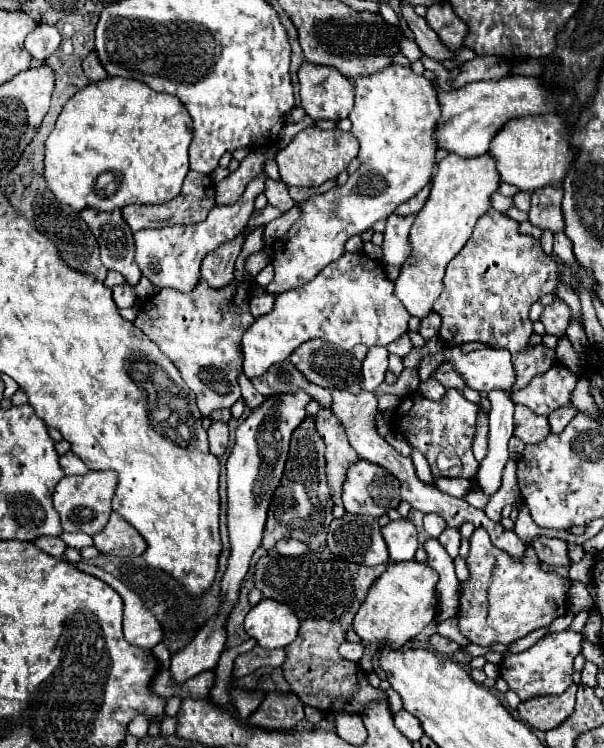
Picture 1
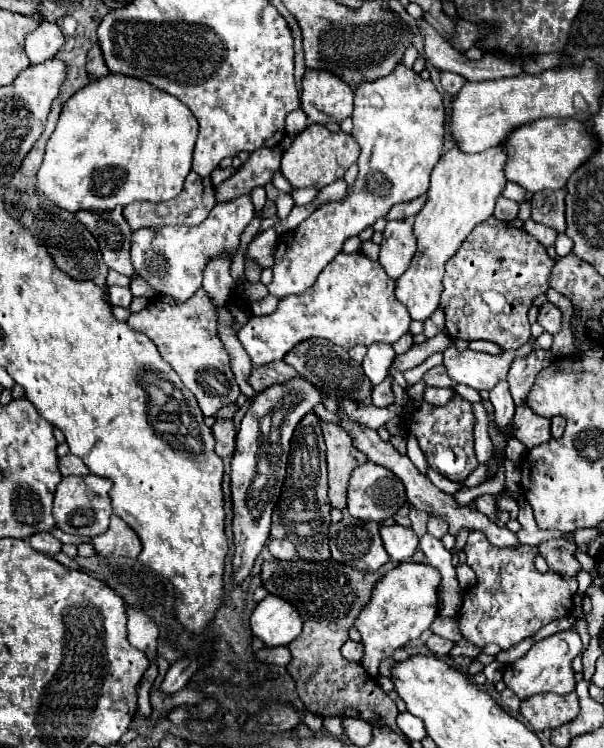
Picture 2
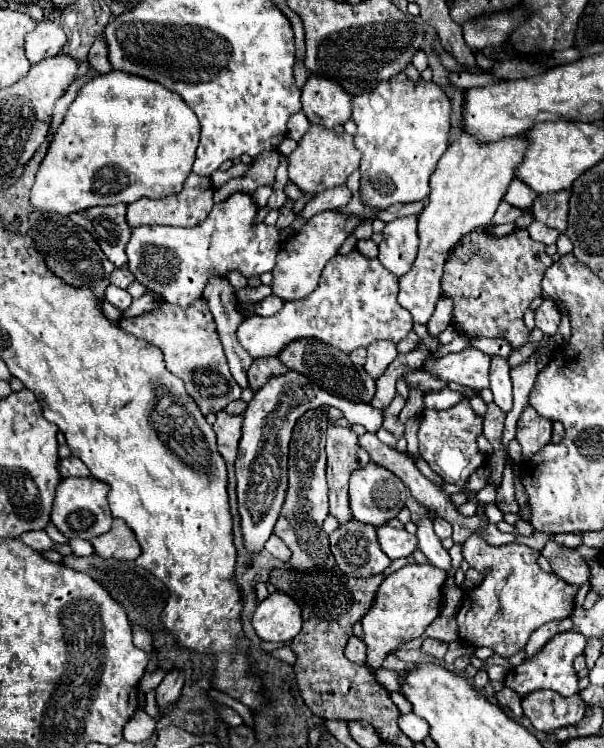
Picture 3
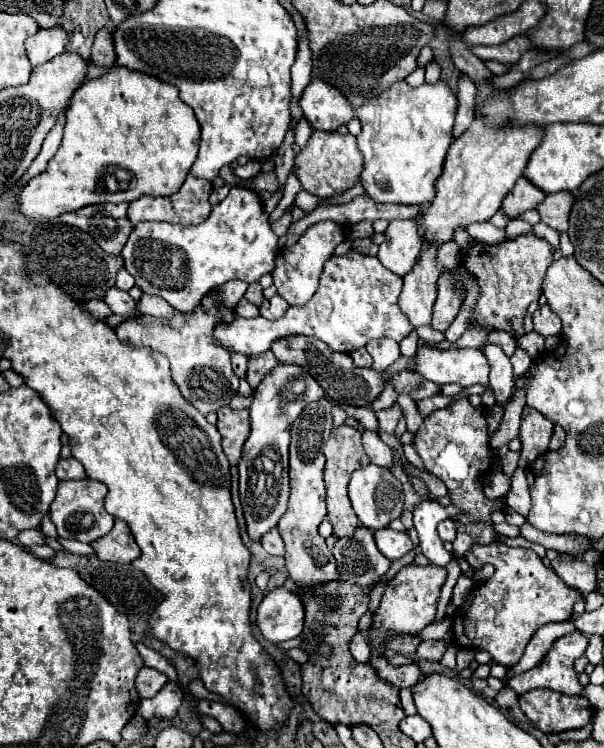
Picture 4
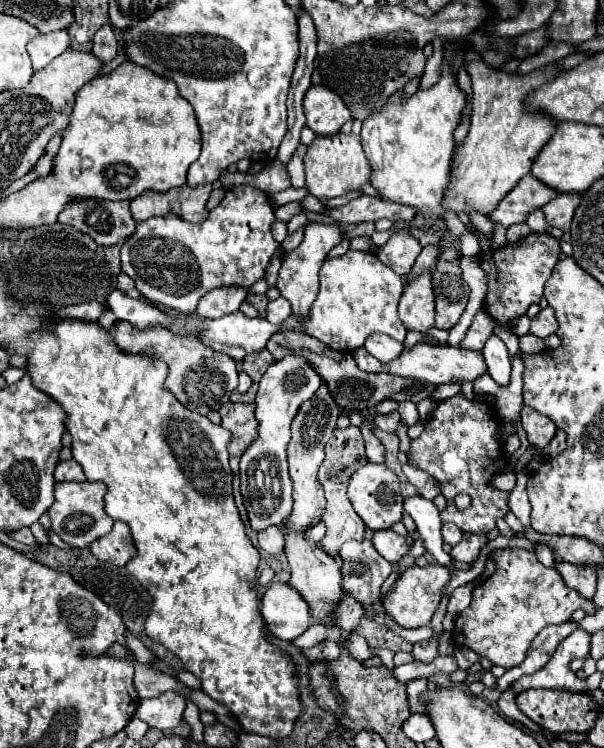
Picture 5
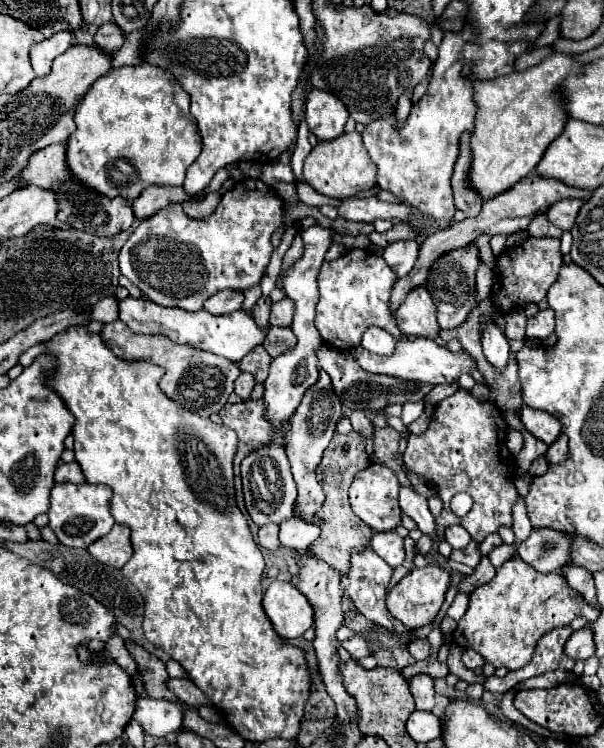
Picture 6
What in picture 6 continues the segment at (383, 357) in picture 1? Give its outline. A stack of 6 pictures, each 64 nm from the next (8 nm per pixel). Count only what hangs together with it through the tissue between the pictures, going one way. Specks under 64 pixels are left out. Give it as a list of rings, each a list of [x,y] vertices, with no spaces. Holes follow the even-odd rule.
[[[368,328],[362,336],[362,346],[378,356],[390,356],[396,350],[396,340],[382,328]]]

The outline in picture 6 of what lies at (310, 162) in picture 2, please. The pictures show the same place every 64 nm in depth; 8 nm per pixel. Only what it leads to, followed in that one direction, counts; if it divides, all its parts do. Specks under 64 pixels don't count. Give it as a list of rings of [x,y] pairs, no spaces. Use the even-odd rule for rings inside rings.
[[[358,132],[342,134],[334,140],[318,142],[304,160],[304,180],[318,192],[330,198],[350,198],[356,192],[376,186],[376,166],[372,164],[362,136]]]

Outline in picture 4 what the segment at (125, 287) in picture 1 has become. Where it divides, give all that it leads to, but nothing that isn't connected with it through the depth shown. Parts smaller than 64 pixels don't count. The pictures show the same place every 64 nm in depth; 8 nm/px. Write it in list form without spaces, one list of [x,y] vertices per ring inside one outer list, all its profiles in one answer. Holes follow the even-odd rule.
[[[110,288],[104,296],[106,304],[116,312],[116,314],[126,314],[126,312],[134,312],[136,310],[136,304],[132,300],[132,296],[124,290],[118,290],[118,288]]]

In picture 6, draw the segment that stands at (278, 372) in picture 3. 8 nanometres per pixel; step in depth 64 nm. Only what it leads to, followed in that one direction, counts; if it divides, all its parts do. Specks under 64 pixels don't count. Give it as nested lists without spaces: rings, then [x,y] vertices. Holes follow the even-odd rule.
[[[258,346],[258,348],[254,348],[250,354],[246,354],[246,356],[238,362],[238,368],[240,368],[242,372],[252,374],[256,382],[264,382],[266,376],[268,376],[270,362],[272,362],[270,354],[268,354],[262,346]]]

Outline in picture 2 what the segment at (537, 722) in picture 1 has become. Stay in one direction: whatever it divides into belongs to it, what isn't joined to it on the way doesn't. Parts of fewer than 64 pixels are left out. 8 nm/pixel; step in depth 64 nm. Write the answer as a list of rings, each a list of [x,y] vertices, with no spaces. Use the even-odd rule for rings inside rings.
[[[570,692],[566,696],[560,694],[536,694],[520,704],[520,714],[530,722],[530,726],[536,732],[542,730],[554,730],[580,712],[578,696],[576,692]]]

